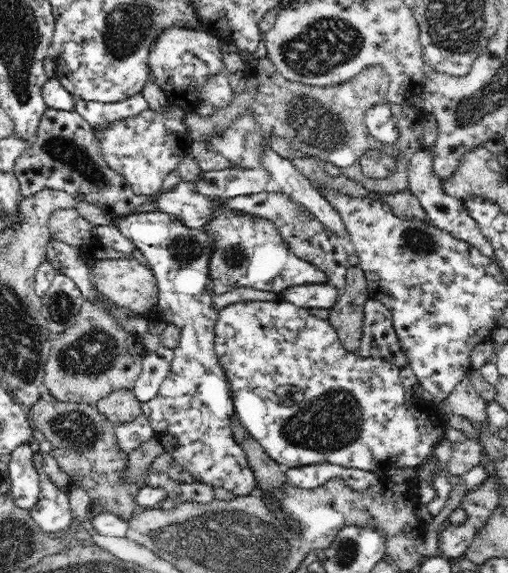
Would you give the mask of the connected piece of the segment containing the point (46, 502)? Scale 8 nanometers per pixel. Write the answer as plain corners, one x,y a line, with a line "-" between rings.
42,453
33,456
36,471
39,474
40,496
36,506
30,511
31,517
44,532
60,532
72,521
68,493
58,488
42,470
44,460

